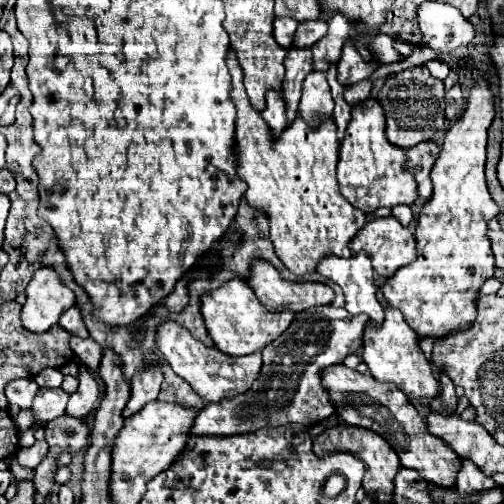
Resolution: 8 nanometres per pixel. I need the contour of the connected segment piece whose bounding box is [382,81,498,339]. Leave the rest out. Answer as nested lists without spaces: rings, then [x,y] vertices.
[[[478,81],[470,89],[464,111],[446,131],[442,151],[432,167],[434,195],[422,207],[414,231],[418,257],[414,263],[400,267],[382,287],[386,303],[402,311],[418,339],[442,339],[472,327],[472,321],[476,321],[474,299],[482,283],[494,275],[496,265],[486,231],[488,219],[498,215],[498,205],[492,201],[484,177],[487,132],[494,118],[490,81]]]

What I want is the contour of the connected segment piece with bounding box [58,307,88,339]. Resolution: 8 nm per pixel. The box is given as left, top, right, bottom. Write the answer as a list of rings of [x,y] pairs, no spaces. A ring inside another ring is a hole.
[[[70,307],[70,309],[60,317],[58,325],[60,325],[64,331],[68,331],[70,335],[76,335],[76,337],[82,337],[82,339],[88,337],[88,331],[86,331],[86,325],[84,325],[84,321],[82,321],[82,317],[80,317],[80,311],[74,309],[74,307]]]

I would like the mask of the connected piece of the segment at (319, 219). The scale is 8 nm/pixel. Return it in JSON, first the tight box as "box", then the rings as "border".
{"box":[228,51,366,277],"border":[[[234,51],[228,55],[228,67],[232,75],[232,101],[238,111],[236,121],[236,153],[238,153],[238,173],[246,181],[246,199],[252,207],[260,207],[270,217],[270,239],[274,243],[276,255],[290,269],[296,277],[316,271],[316,265],[330,255],[336,257],[352,257],[348,243],[358,233],[358,229],[366,223],[366,215],[354,209],[340,193],[336,181],[336,163],[338,163],[338,139],[336,139],[336,125],[332,119],[326,119],[318,129],[310,129],[306,121],[298,115],[294,123],[280,133],[280,139],[272,141],[270,129],[266,127],[262,115],[250,105],[248,95],[242,83],[242,69],[236,61]]]}

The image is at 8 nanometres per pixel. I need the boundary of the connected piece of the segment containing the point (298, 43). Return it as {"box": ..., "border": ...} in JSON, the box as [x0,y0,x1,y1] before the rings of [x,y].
{"box":[292,19,328,49],"border":[[[322,19],[316,21],[304,21],[298,25],[298,31],[294,35],[294,43],[292,49],[310,49],[316,45],[316,41],[320,41],[328,31],[328,25]]]}

